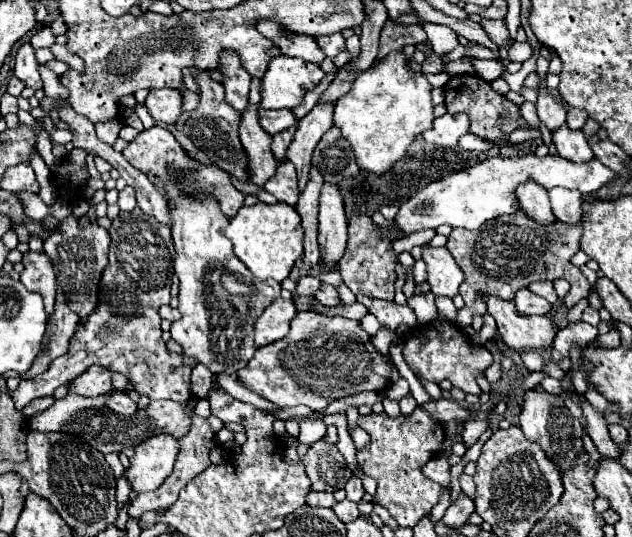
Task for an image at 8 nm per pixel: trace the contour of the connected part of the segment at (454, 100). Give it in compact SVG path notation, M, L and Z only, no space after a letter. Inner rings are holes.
M459 75L453 77L445 87L445 107L449 113L465 113L471 121L471 133L483 141L491 141L495 145L507 145L509 135L515 129L529 129L527 121L521 117L519 105L511 103L507 97L495 93L491 83L483 81L475 75Z

